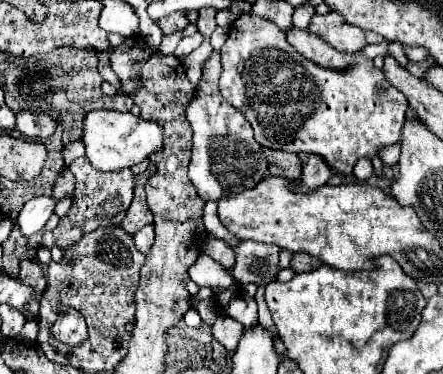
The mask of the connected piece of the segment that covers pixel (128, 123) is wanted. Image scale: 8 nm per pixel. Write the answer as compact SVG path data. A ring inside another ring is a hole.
M104 109L90 111L86 115L82 141L86 143L86 157L98 171L120 171L124 167L134 167L164 147L162 127L156 121L144 121L132 113Z

